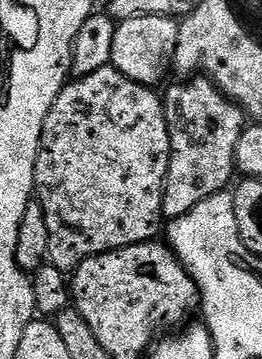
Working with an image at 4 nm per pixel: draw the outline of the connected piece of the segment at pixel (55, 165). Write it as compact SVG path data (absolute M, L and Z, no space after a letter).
M111 66L104 70L96 70L96 74L88 74L79 80L71 79L66 87L60 90L56 102L52 102L52 110L48 110L48 118L44 118L38 157L34 167L34 196L44 210L44 222L48 222L48 262L56 266L56 270L67 274L73 273L74 269L80 267L88 258L143 244L159 235L164 224L162 189L163 180L169 170L170 140L164 100L159 93L157 96L154 92L157 91L153 87L132 82L132 78L120 74L120 70Z

